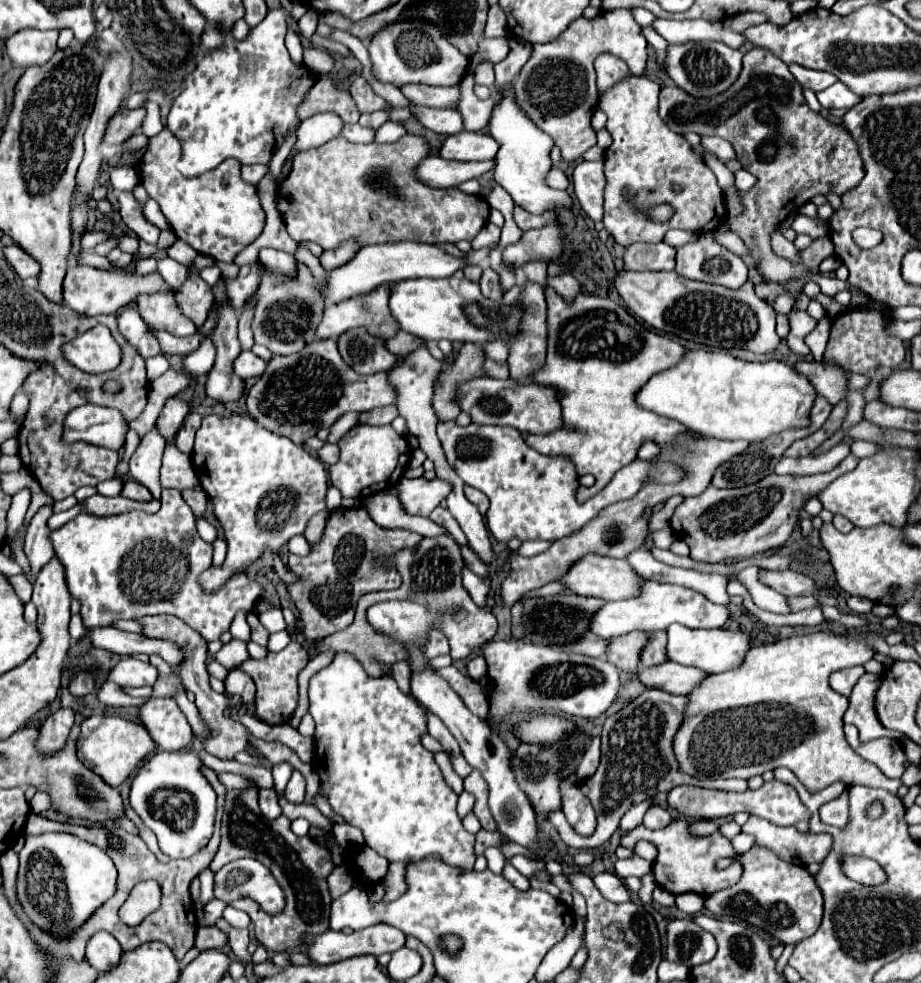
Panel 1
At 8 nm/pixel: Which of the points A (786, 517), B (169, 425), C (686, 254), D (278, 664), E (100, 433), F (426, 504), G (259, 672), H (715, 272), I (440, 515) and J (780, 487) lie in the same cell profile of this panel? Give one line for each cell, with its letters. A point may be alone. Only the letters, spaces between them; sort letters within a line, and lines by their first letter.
A J
B
C H
D G
E
F
I

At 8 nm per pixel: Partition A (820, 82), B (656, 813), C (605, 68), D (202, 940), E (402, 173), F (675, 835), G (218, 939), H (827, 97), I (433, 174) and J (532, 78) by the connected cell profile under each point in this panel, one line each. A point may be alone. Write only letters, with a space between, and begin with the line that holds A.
A
B
C
D G
E
F
H
I
J

